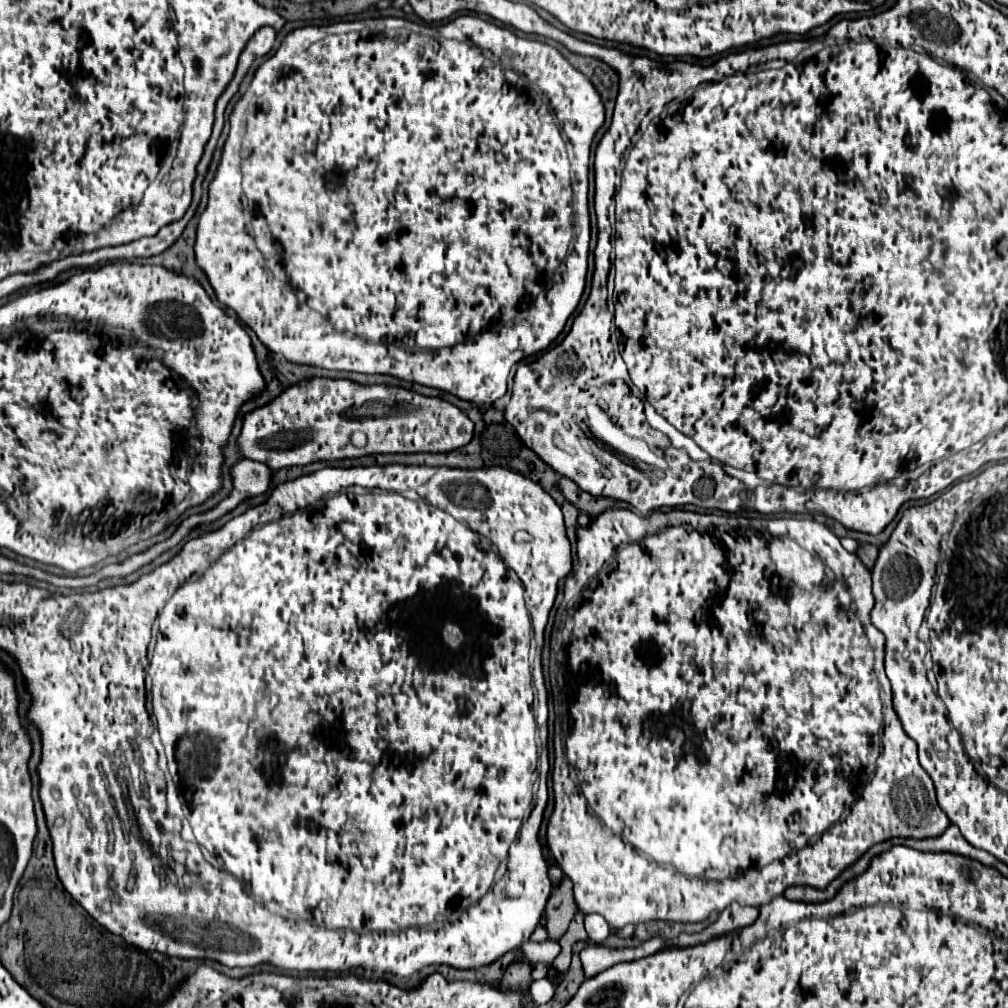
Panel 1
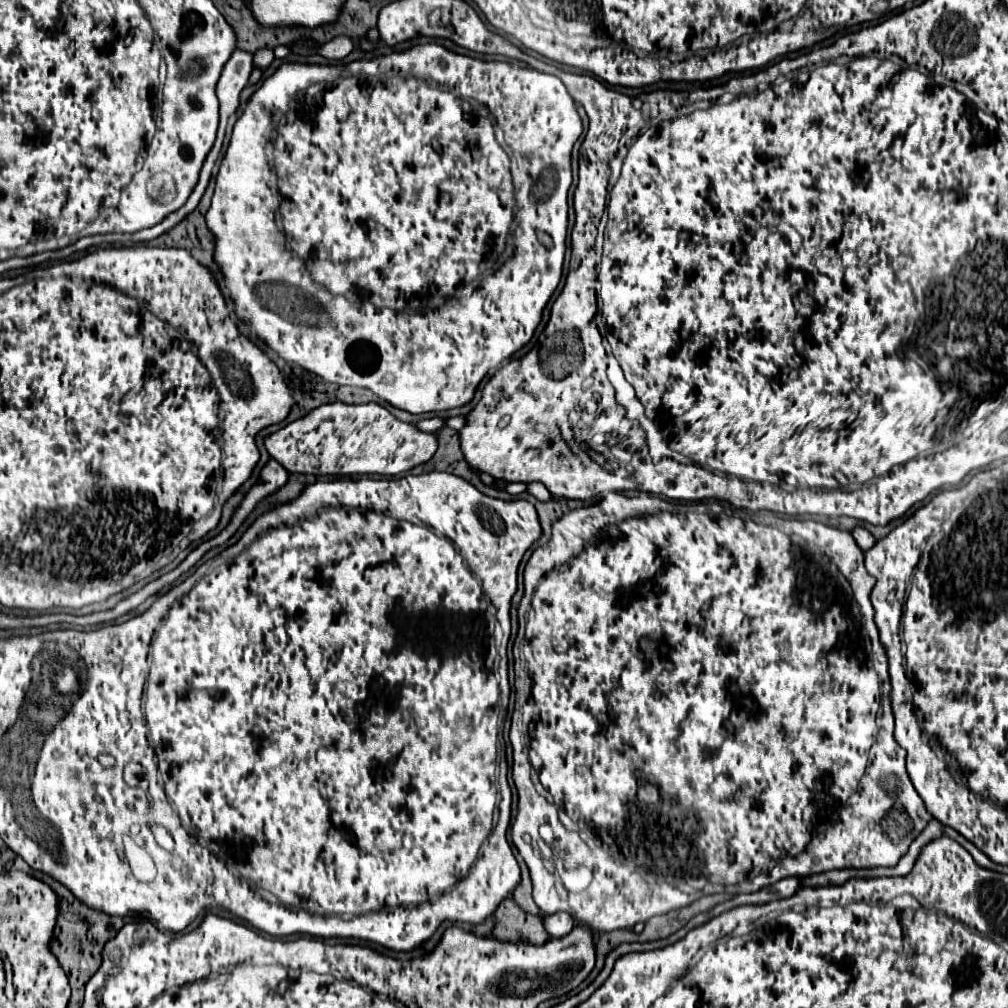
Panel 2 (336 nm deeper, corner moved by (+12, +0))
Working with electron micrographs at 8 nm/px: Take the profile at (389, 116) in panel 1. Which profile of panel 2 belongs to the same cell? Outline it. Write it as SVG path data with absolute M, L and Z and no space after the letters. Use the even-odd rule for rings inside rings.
M427 44L427 46L421 46L419 50L421 50L419 58L417 58L417 56L409 56L411 50L404 50L401 52L394 51L386 56L373 56L370 59L351 62L349 66L343 67L306 63L299 64L299 62L283 63L281 68L279 68L271 78L267 78L267 80L261 84L261 88L251 96L249 104L246 104L245 106L243 116L235 122L231 134L231 142L229 142L229 146L227 146L227 152L225 152L223 162L221 162L221 166L219 166L219 174L217 174L217 178L215 178L215 194L213 194L213 202L211 202L210 208L205 214L207 227L215 234L215 262L219 264L219 268L221 268L221 272L223 272L223 276L225 276L225 284L229 286L229 290L231 290L231 294L233 294L233 300L235 300L235 312L237 312L243 320L247 320L247 322L251 324L255 336L263 338L263 340L265 340L265 342L267 342L267 344L269 344L283 360L293 362L293 364L297 364L297 366L303 366L305 370L309 370L309 372L313 372L313 374L325 378L325 380L331 382L331 384L339 384L339 386L345 386L345 384L347 384L347 386L367 388L367 390L375 392L379 398L387 400L391 406L401 408L401 410L407 410L407 412L411 412L411 414L451 410L451 408L459 408L459 406L471 402L471 400L473 400L473 394L475 394L475 390L477 390L477 386L479 386L479 382L483 380L483 376L485 376L491 368L499 366L501 360L509 358L513 352L517 352L519 348L523 348L523 346L531 340L531 336L533 336L537 324L541 322L543 308L545 308L545 304L549 302L549 298L551 298L551 294L555 292L555 288L557 288L557 284L559 284L559 278L561 278L561 266L563 266L563 258L565 258L565 236L567 236L567 190L569 190L571 186L571 148L573 148L573 144L577 142L577 138L581 136L581 132L583 132L581 118L579 118L579 114L577 114L577 110L575 110L575 102L569 98L569 92L567 92L565 84L563 84L557 76L549 76L549 74L535 72L535 70L529 70L529 68L517 68L517 66L511 66L511 64L505 64L505 62L483 62L483 60L477 60L477 58L459 56L459 54L455 54L455 52L445 50L445 48L439 46L439 44ZM339 74L341 74L341 80L339 80ZM343 78L347 78L347 80L343 80ZM359 80L361 80L361 82L359 82ZM315 82L317 82L317 84L325 84L325 88L323 88L323 90L309 90L309 94L303 94L303 92L305 92L311 84L315 84ZM385 82L387 82L387 88L385 88ZM371 84L373 86L371 86ZM427 84L433 84L433 86L427 86ZM327 86L333 86L333 88L327 88ZM297 94L303 94L303 96L301 96L301 112L297 112L295 116L291 116L291 118L279 122L281 114L278 113L278 110L285 110L285 106L289 106L289 102L293 102L293 99ZM533 94L543 94L543 96L533 96ZM469 100L475 100L477 104L485 106L487 112L493 114L493 118L487 118L487 116L483 116L483 114L471 112ZM471 114L473 114L473 116L471 116ZM277 122L279 122L279 124ZM493 124L499 126L499 128L503 130L503 136L505 136L505 152L507 152L509 158L505 158L505 152L499 152L499 150L497 150L495 154L491 154L491 152L493 152L491 142L489 142L489 154L483 150L487 144L485 144L481 138L483 138L483 136L495 136ZM274 128L275 130L273 130ZM475 136L477 136L477 140L475 140ZM559 136L561 136L561 138L559 138ZM271 138L275 140L275 170L277 170L277 172L269 166L267 154L265 154L265 146L269 144ZM559 140L561 140L561 142L559 142ZM509 160L511 160L511 172L509 172ZM511 174L513 174L513 186L511 186ZM277 180L279 180L279 184L281 184L281 192L279 192ZM513 198L515 198L515 208L513 208ZM279 206L281 206L281 212L279 212ZM511 212L513 212L513 214L511 214ZM281 216L283 216L283 222L281 222ZM511 220L513 220L513 222L511 222ZM505 222L511 222L511 226L505 226ZM281 224L285 226L285 232L283 232ZM221 228L223 228L223 230L221 230ZM509 228L513 230L513 234L509 234ZM285 234L289 234L289 242L293 242L293 246L297 246L297 252L291 250L291 246L289 246ZM507 236L513 240L513 246L515 246L513 256L507 258L505 264L503 264L495 274L485 276L485 278L479 282L477 278L483 274L483 264L481 264L481 262L485 260L487 252L489 252L491 246L495 244L495 238L503 238L503 240L505 240ZM303 262L305 262L305 264L303 264ZM435 268L439 268L439 288L437 288L437 284L435 284ZM309 272L311 272L311 274L309 274ZM311 278L313 278L315 282L313 282ZM473 280L479 284L479 288L473 286L473 284L475 284ZM279 286L281 286L281 288L279 288ZM325 286L327 286L331 292L337 292L337 294L331 294ZM343 292L345 292L345 294L343 294ZM347 292L355 292L355 294L347 294ZM453 292L455 292L455 294L453 294ZM457 292L459 292L459 294L457 294ZM359 296L361 296L361 298L359 298ZM451 296L453 296L453 298L459 296L459 298L453 300L453 302L447 302ZM363 298L367 298L367 300L363 300ZM369 300L371 300L371 302L369 302ZM413 302L415 302L415 304L413 304ZM443 302L445 302L445 304L443 304ZM289 304L291 304L291 306L289 306ZM373 304L375 304L377 308L381 308L381 310L377 310ZM283 306L287 306L287 308L283 310ZM289 308L291 308L291 310L289 310ZM391 308L393 308L393 310L391 310ZM285 312L289 312L293 318L285 318ZM301 322L305 322L305 324L301 324ZM389 376L391 376L391 378L389 378Z

